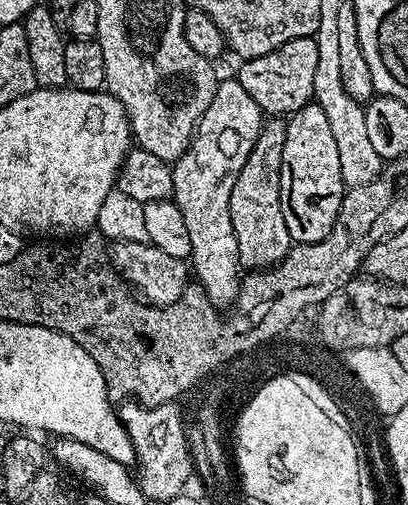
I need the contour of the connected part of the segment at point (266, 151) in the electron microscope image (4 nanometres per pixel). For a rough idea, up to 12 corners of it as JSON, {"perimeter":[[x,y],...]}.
{"perimeter":[[266,120],[229,197],[243,269],[293,240],[281,213],[287,124]]}

